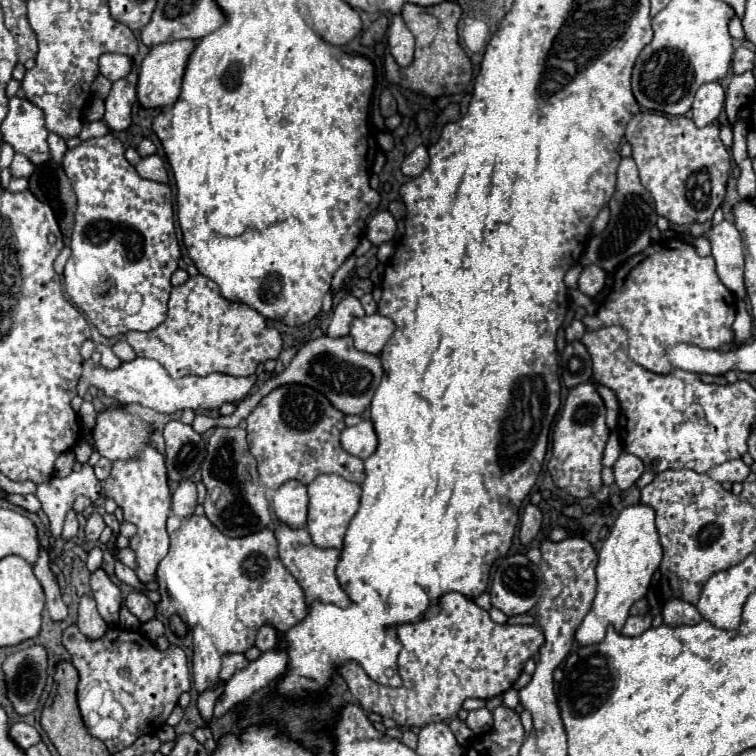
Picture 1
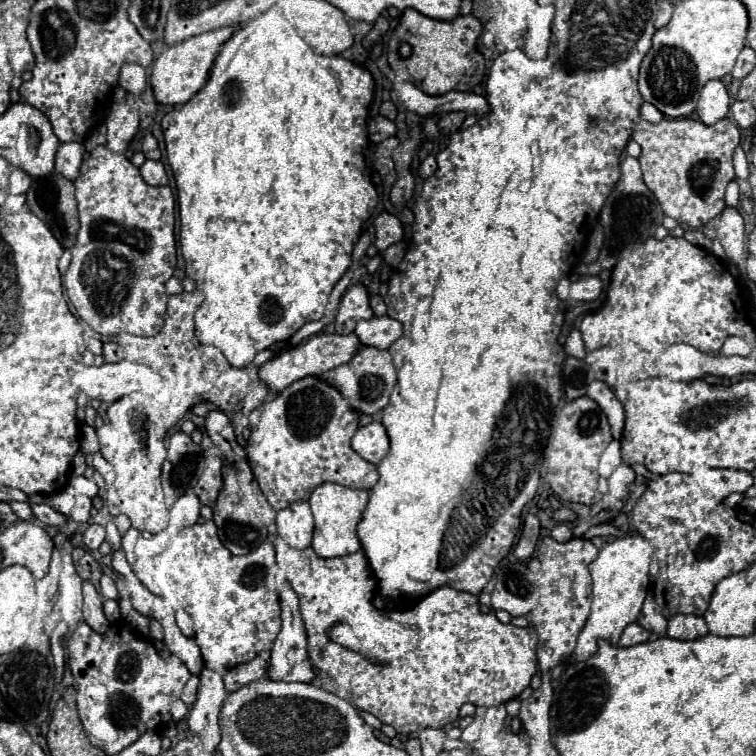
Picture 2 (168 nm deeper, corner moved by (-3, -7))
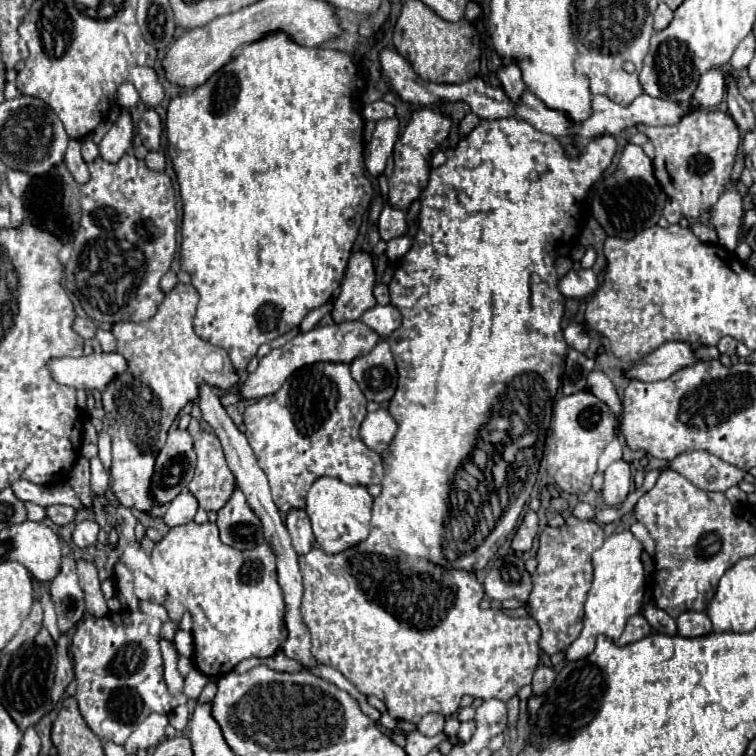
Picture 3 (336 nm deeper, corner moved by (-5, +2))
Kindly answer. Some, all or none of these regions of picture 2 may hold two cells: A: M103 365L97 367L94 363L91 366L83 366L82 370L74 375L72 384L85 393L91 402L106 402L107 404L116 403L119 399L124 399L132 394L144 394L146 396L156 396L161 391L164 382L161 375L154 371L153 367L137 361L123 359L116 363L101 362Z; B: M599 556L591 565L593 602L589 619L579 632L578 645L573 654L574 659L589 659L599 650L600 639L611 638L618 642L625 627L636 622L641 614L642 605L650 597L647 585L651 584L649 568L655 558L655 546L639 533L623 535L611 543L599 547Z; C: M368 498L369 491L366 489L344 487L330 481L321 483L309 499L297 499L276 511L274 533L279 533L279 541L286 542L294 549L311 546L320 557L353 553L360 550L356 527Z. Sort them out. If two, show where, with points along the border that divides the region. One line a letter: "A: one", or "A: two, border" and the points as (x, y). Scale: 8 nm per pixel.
A: one
B: one
C: two, border (308, 499), (314, 526), (310, 545)

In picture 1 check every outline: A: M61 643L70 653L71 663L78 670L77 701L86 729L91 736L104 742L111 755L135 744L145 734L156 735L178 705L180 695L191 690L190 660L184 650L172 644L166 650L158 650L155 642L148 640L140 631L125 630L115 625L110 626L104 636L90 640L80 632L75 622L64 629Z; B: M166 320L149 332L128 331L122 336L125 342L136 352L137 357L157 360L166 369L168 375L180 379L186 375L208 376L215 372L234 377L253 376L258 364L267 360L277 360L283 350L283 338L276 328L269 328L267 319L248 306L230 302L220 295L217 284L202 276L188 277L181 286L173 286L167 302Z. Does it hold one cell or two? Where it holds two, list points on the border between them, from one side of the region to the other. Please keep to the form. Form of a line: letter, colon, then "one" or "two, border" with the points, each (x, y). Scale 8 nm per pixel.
A: one
B: one

